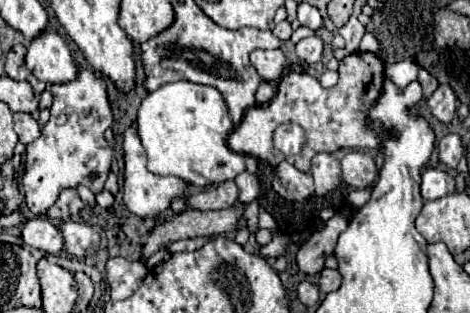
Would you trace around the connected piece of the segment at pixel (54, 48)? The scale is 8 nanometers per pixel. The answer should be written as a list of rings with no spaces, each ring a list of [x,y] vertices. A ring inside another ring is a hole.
[[[45,29],[29,43],[25,63],[27,69],[47,85],[65,83],[77,75],[69,47],[53,29]]]

